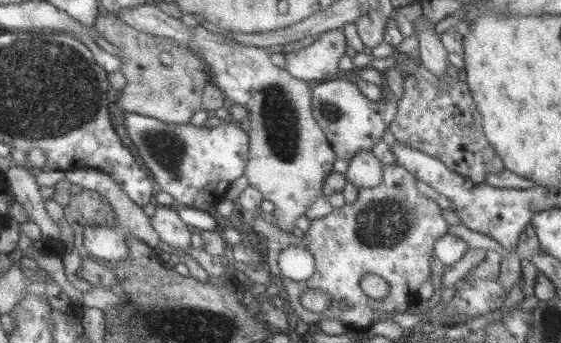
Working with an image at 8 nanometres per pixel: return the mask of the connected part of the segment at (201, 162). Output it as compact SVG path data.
M126 112L124 113L124 126L127 130L127 135L130 140L133 142L134 146L138 150L139 158L141 158L150 169L150 173L155 177L155 181L157 183L157 189L169 193L175 199L176 206L190 206L196 209L201 209L205 211L206 209L212 208L219 202L226 199L226 191L230 189L230 185L236 181L238 178L242 178L245 175L246 168L251 161L251 138L249 132L244 131L239 126L239 123L229 118L224 120L222 124L217 127L204 127L197 126L192 124L183 124L183 125L175 125L168 124L167 122L161 121L159 118L147 117L143 114Z

